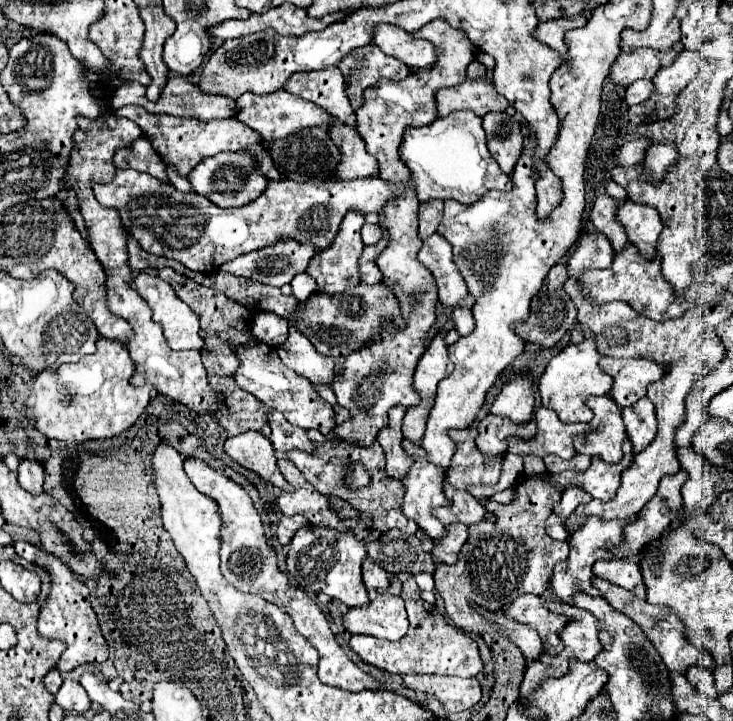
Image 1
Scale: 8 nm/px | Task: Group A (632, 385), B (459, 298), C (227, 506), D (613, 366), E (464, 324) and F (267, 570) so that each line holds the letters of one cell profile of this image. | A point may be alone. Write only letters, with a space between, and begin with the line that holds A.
A D
B
C F
E

